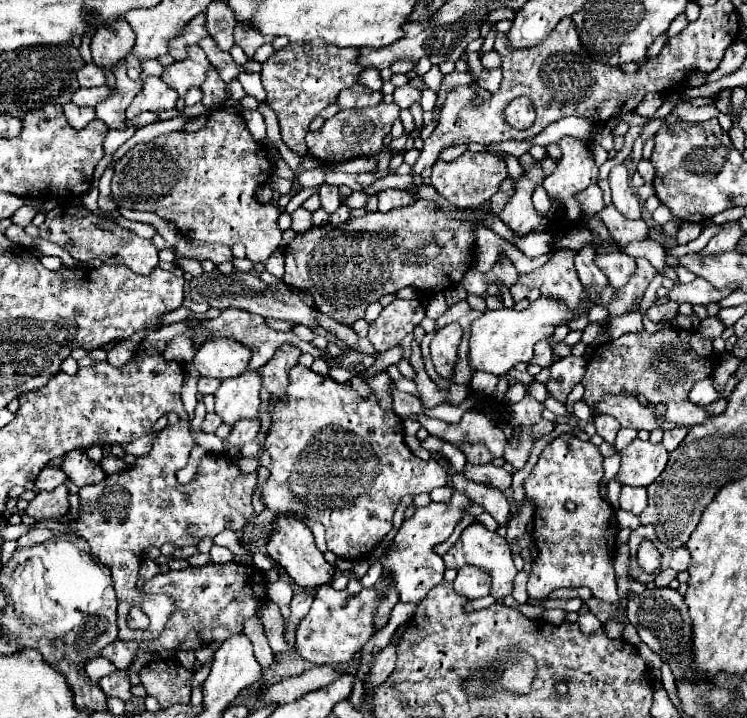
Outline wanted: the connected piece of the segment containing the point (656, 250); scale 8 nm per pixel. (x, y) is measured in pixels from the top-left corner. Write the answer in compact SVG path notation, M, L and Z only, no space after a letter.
M645 239L641 243L629 243L629 247L625 247L625 253L631 257L643 257L647 261L651 261L651 265L661 273L663 265L665 265L665 249L659 247L657 241L653 239Z

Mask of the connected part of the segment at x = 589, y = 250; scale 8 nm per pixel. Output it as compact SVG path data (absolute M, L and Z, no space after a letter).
M585 245L575 257L575 269L579 273L579 279L589 295L589 299L593 299L593 303L599 303L599 297L603 295L603 291L607 287L607 277L593 263L593 257L595 257L595 249L591 245Z

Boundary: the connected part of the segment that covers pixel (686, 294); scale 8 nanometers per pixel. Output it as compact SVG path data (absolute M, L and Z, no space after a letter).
M697 277L691 283L677 283L669 289L669 301L675 303L717 303L723 297L727 297L731 291L717 291L709 281L703 281L701 277Z

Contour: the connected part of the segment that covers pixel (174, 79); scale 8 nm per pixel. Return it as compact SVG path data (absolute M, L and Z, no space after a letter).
M193 45L189 47L189 59L175 61L173 65L165 67L163 79L169 87L173 87L179 93L179 97L185 97L189 87L203 85L209 69L211 69L211 63L205 51L199 45Z

